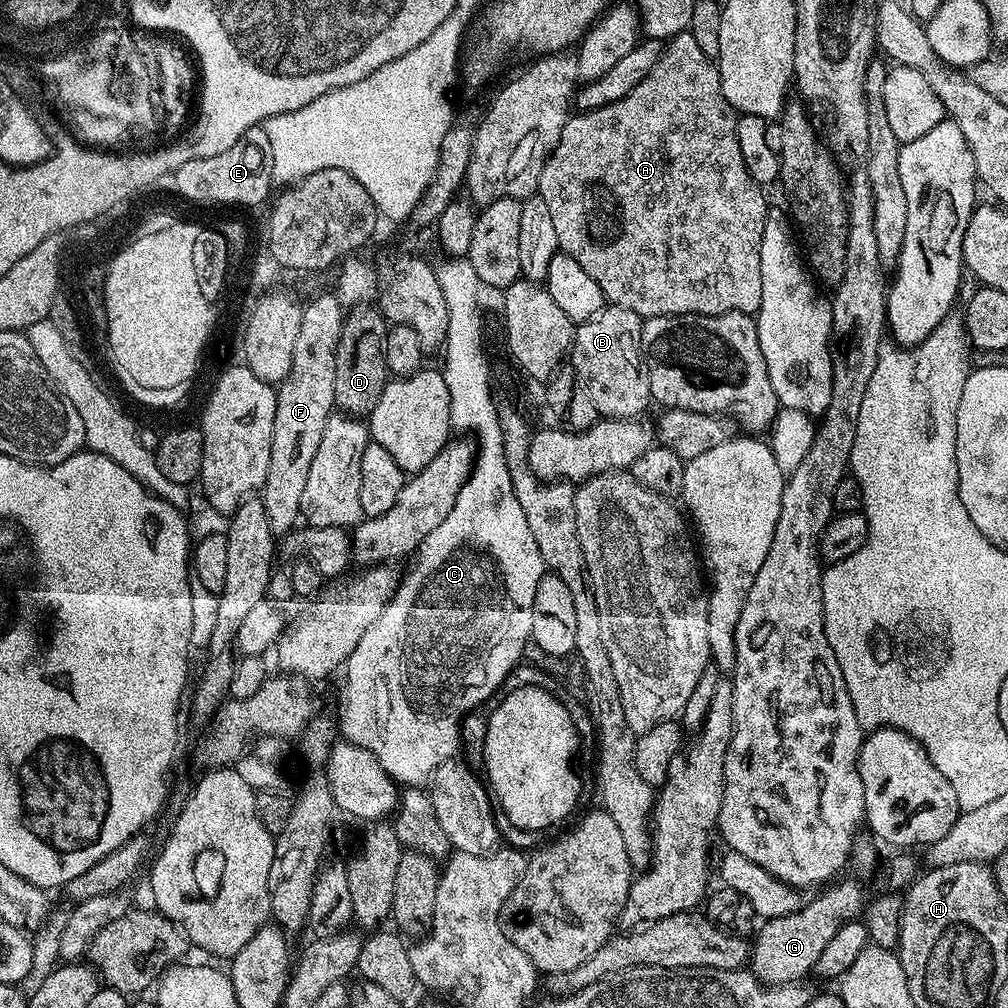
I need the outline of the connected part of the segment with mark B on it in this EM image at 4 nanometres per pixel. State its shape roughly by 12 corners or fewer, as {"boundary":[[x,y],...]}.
{"boundary":[[617,304],[575,325],[570,367],[601,417],[653,403],[645,317]]}

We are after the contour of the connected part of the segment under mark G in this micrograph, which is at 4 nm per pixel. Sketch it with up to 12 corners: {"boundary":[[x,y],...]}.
{"boundary":[[852,880],[764,920],[750,970],[771,986],[803,981],[840,927],[863,913]]}

